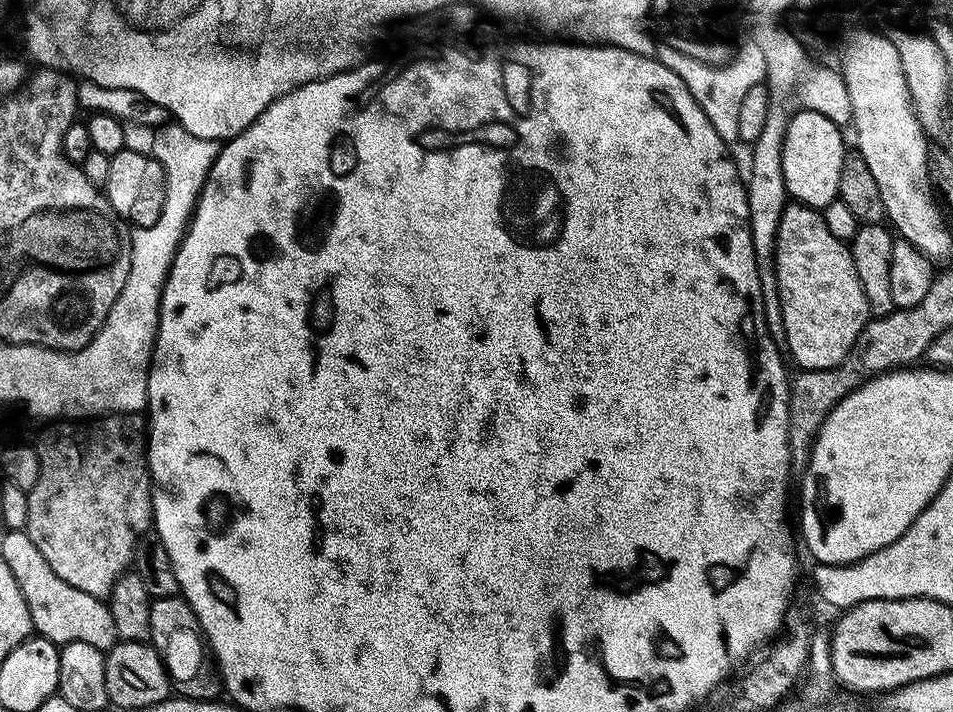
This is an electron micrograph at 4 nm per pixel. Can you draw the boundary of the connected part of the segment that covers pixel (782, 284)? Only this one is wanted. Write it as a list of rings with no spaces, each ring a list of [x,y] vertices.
[[[788,202],[778,222],[776,272],[784,323],[783,343],[788,344],[787,355],[790,360],[792,355],[793,362],[800,370],[836,368],[848,357],[858,334],[862,334],[870,319],[866,290],[862,290],[862,282],[858,282],[858,270],[854,270],[851,247],[830,234],[823,215],[817,209],[799,202]]]

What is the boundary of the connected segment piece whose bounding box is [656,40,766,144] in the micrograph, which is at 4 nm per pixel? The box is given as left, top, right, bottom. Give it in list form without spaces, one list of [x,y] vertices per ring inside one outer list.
[[[752,40],[737,47],[730,63],[726,65],[711,65],[702,60],[698,60],[681,50],[681,47],[662,46],[657,47],[656,57],[664,66],[674,70],[675,74],[683,79],[686,88],[690,90],[691,101],[702,107],[718,131],[718,136],[724,143],[734,144],[738,142],[738,117],[739,107],[744,95],[751,87],[761,84],[766,77],[766,62],[762,50],[763,45]]]

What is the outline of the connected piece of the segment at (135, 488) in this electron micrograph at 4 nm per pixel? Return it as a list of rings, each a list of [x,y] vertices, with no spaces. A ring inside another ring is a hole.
[[[114,412],[101,414],[95,418],[85,419],[83,422],[56,422],[40,436],[40,441],[35,441],[34,447],[38,454],[40,469],[38,470],[38,482],[28,492],[30,502],[30,518],[26,529],[30,542],[38,546],[42,558],[50,562],[50,570],[62,578],[62,582],[70,582],[78,590],[90,594],[94,598],[107,601],[114,590],[114,582],[122,578],[124,573],[133,567],[136,558],[136,545],[139,544],[141,536],[153,527],[152,519],[152,476],[148,472],[148,441],[146,439],[146,420],[143,415],[135,412]]]

